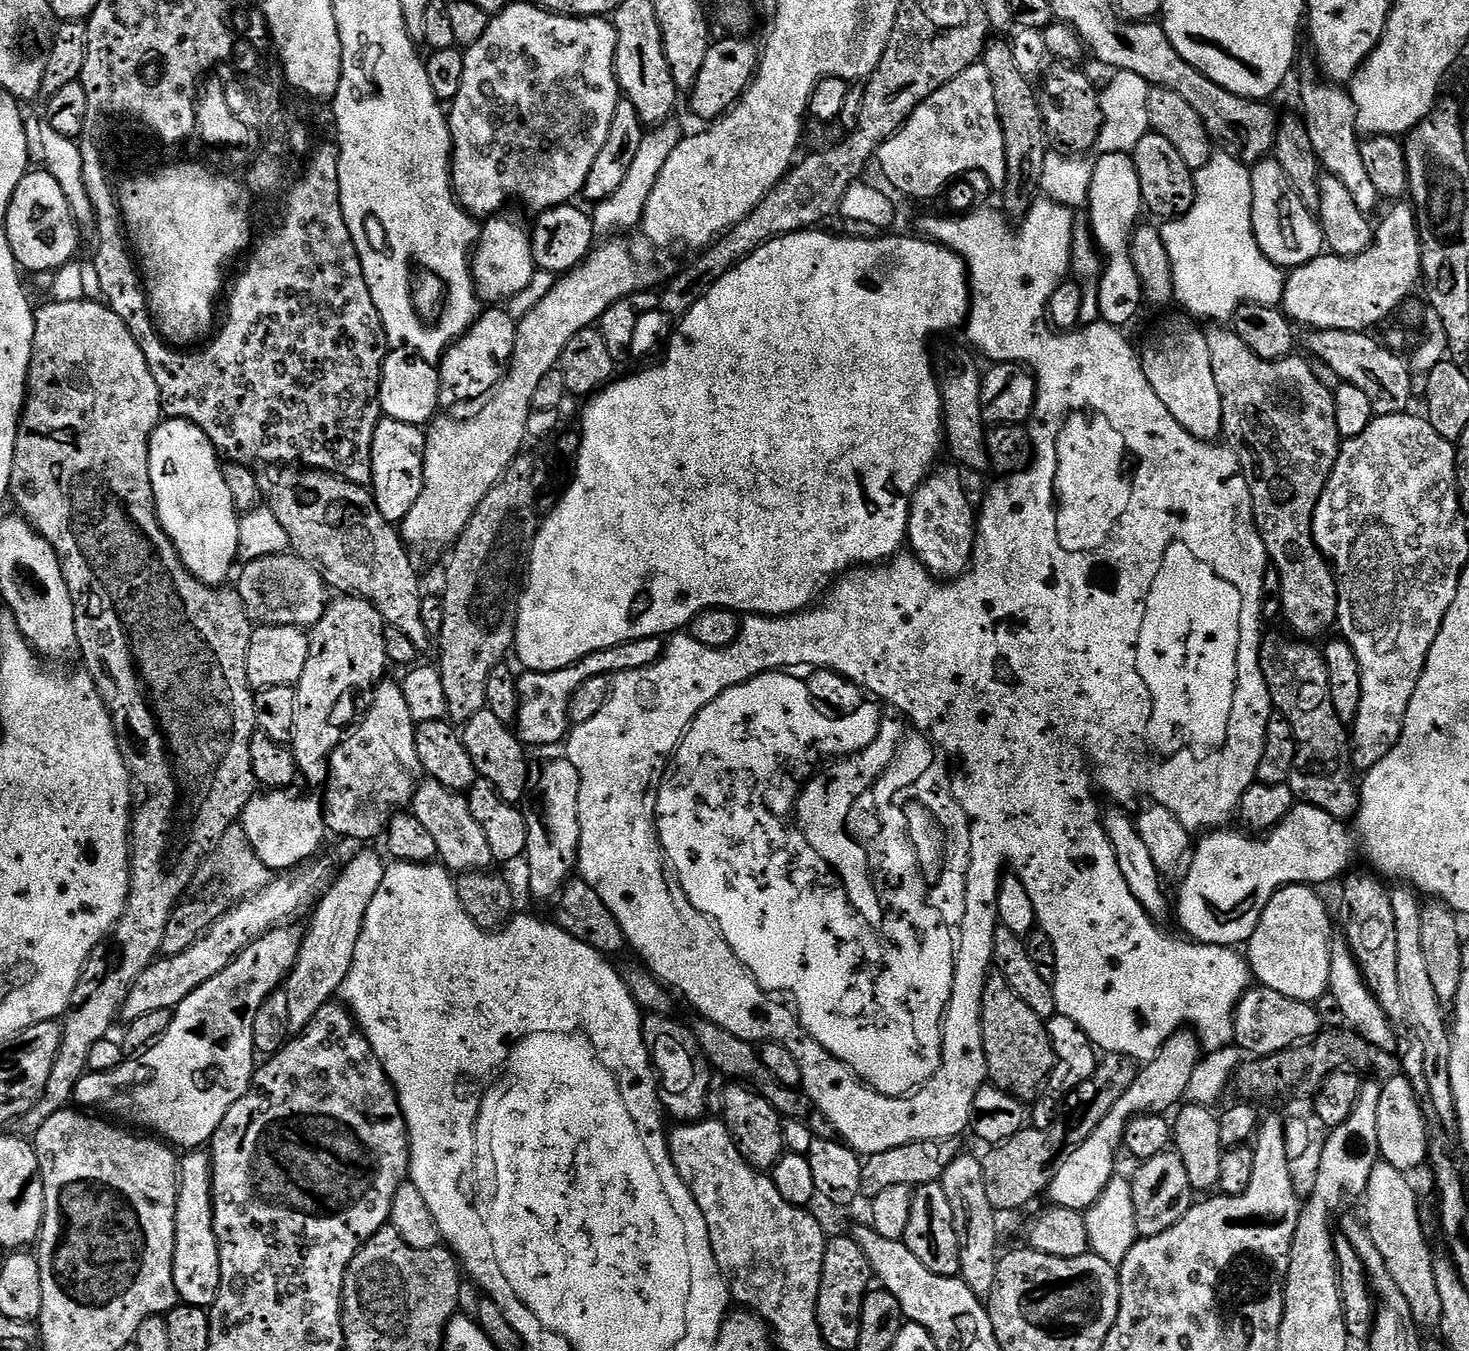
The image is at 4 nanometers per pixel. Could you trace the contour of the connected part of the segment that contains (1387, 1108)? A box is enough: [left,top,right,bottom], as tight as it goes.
[1378,1074,1430,1174]

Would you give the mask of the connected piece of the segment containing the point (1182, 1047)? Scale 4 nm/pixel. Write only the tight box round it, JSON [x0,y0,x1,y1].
[1047,1030,1202,1213]

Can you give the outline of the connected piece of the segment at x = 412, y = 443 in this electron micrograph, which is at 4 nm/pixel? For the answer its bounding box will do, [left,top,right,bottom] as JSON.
[371,418,425,522]

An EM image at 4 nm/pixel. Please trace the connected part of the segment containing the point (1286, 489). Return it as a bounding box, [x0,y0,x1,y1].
[1204,326,1342,642]

